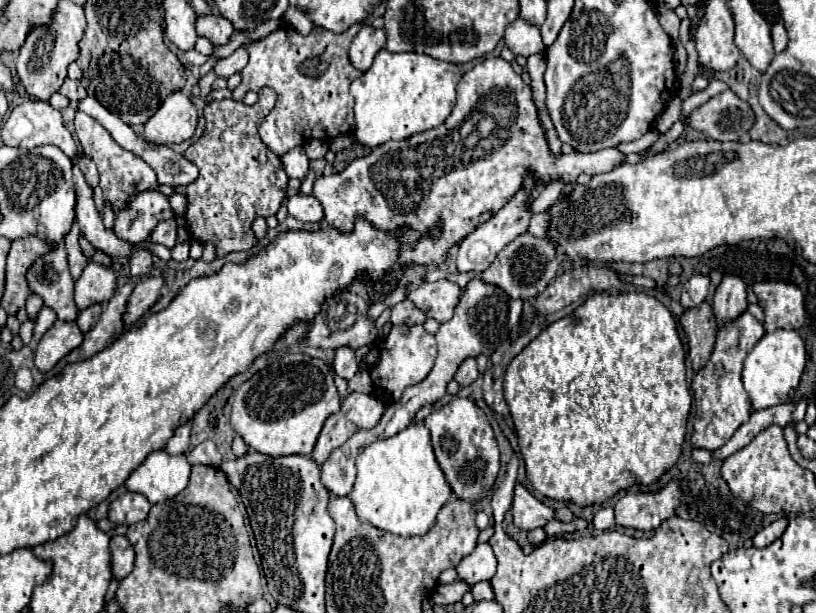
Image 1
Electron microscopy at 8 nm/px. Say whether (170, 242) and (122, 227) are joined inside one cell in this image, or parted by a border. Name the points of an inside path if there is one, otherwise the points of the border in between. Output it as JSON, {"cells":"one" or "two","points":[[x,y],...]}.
{"cells":"two","points":[[149,239],[154,228],[156,228],[156,226],[162,221],[167,221],[172,218],[175,218],[179,227]]}

